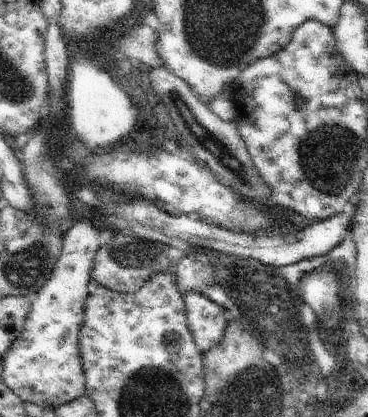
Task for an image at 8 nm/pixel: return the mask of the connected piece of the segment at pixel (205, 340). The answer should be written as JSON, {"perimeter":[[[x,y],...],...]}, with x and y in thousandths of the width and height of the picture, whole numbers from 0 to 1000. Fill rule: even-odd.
{"perimeter":[[[508,698],[497,715],[524,823],[546,847],[557,847],[606,813],[622,767],[620,746],[535,698]]]}

